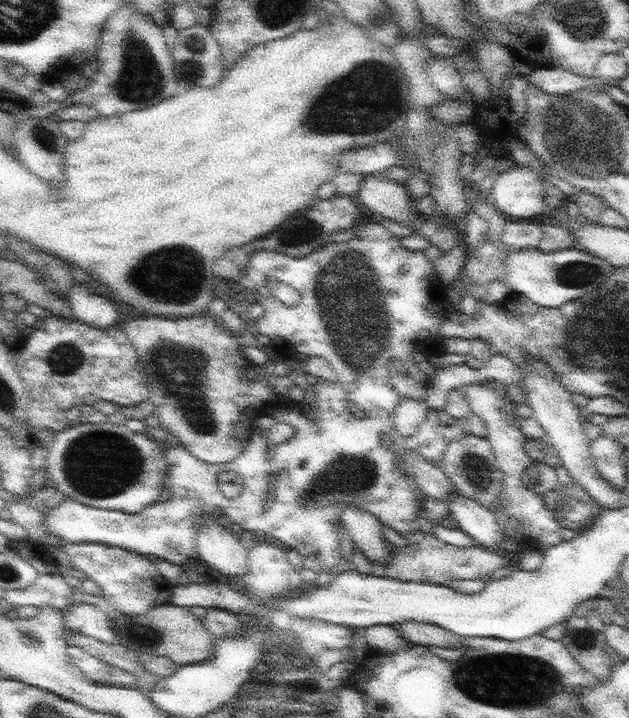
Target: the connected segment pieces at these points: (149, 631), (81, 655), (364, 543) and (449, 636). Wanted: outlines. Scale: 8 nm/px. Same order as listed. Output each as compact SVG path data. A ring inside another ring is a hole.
M171 602L154 606L140 616L124 616L118 612L114 627L116 627L116 640L138 655L152 653L154 656L168 656L179 667L214 658L216 636L208 631L204 621L194 612Z
M68 645L68 654L70 654L72 663L76 665L76 668L80 668L90 680L100 685L129 687L138 679L127 670L104 662L100 657L86 652L86 650L80 648L80 646Z
M344 505L342 526L367 560L388 565L392 561L392 545L385 538L382 524L376 515L358 506Z
M408 621L397 627L404 638L414 644L454 649L462 646L461 636L437 624Z

